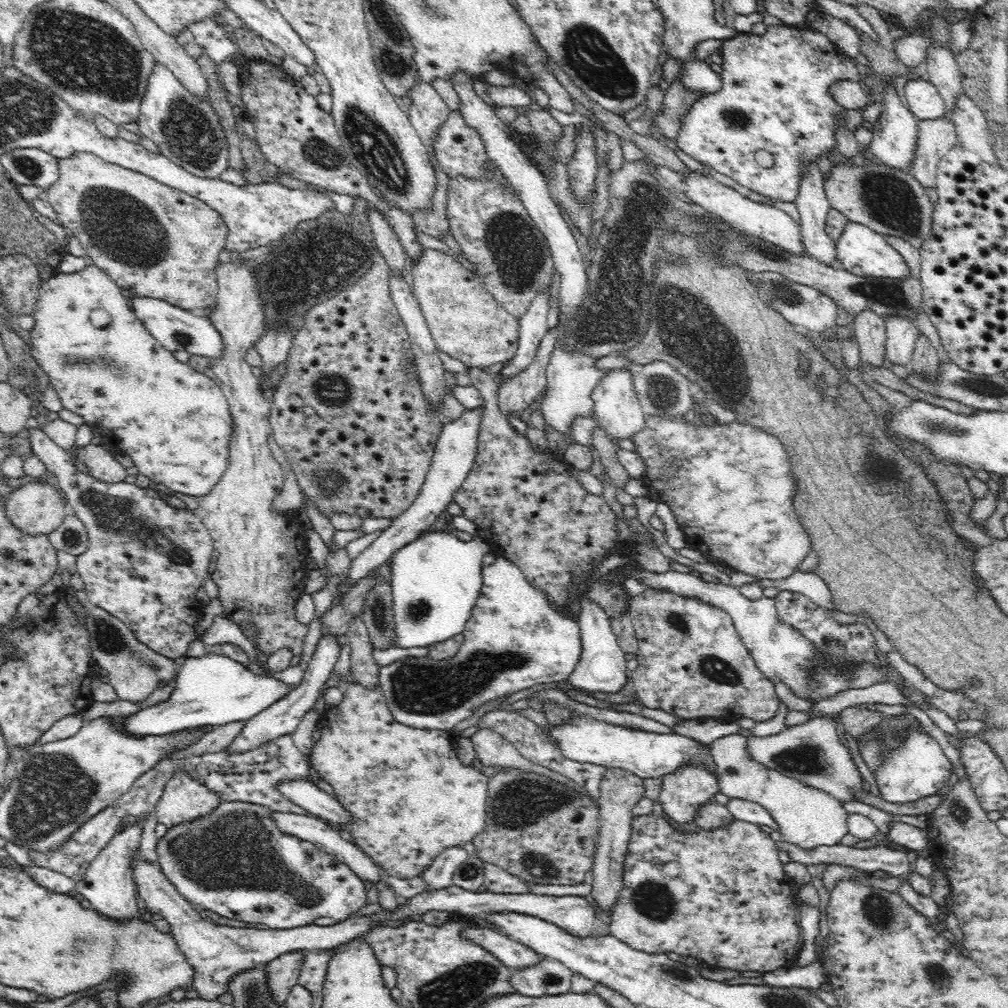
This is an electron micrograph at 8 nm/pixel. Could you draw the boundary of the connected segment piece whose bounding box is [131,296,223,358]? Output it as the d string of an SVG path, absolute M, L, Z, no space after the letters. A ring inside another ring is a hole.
M131 297L131 308L136 316L144 323L147 331L172 354L185 350L191 355L218 358L223 351L221 334L210 322L210 319L194 316L189 310L168 304L160 299L148 297Z

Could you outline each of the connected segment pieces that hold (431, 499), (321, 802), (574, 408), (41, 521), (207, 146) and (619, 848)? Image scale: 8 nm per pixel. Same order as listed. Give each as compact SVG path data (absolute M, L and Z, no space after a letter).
M471 409L463 419L452 422L446 420L446 428L444 428L440 440L434 444L434 462L432 462L430 474L426 478L426 494L420 494L416 504L410 510L406 510L400 518L395 518L390 527L378 536L376 542L372 543L369 549L359 555L354 572L348 580L335 581L334 588L338 587L340 594L346 592L352 582L366 579L370 573L379 568L390 567L393 554L396 554L402 547L409 545L412 541L419 539L430 531L436 531L434 528L430 530L430 526L436 522L438 514L448 512L448 506L454 504L454 502L448 502L448 500L454 500L456 492L464 486L465 480L472 474L472 470L476 466L481 416L482 412L478 409Z
M311 778L284 780L278 782L276 788L286 800L328 824L345 825L355 819L335 796L320 790Z
M556 350L554 358L550 360L546 369L547 391L546 399L542 403L542 414L548 425L558 429L564 434L571 435L570 426L575 418L590 417L593 414L593 390L599 385L604 371L594 367L596 361L584 356L579 351Z
M38 480L19 486L16 492L11 492L6 502L6 513L9 520L20 530L33 535L46 535L54 532L67 516L75 515L64 492L52 481Z
M156 63L149 85L140 106L138 126L141 134L152 140L165 157L184 170L196 176L220 179L222 172L230 168L229 144L220 116L212 108L210 100L192 95L190 89L184 87L183 82L160 63Z
M609 768L600 781L600 794L597 799L600 809L599 839L590 884L591 896L596 900L598 909L608 913L610 917L616 912L617 896L624 886L625 858L628 854L628 845L631 844L633 820L638 816L633 810L637 807L638 801L644 797L646 797L645 780L628 770Z

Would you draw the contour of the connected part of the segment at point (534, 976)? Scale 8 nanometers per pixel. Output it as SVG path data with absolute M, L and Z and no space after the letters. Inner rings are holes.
M540 956L538 964L516 971L511 978L514 992L529 997L543 997L544 995L560 994L561 990L573 990L572 970L548 957Z

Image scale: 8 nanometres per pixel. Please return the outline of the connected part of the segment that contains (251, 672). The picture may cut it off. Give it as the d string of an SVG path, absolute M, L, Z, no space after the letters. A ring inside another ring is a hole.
M210 652L209 655L200 658L188 657L184 665L180 667L171 698L168 701L144 707L138 713L125 718L121 722L121 732L137 739L148 736L170 736L170 734L178 734L184 730L198 730L198 728L206 730L232 722L244 723L271 709L294 689L295 685L286 684L276 677L263 673L260 666L244 666L224 655Z

